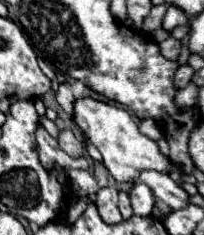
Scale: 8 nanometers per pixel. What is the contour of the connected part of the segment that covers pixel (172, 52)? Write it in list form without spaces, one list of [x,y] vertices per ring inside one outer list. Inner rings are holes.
[[[170,36],[170,38],[166,38],[164,42],[160,42],[160,50],[162,50],[162,54],[164,54],[166,58],[178,60],[178,56],[180,56],[180,40],[174,38],[174,36]]]

